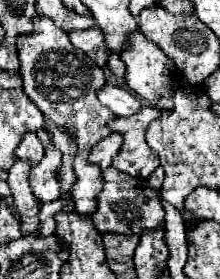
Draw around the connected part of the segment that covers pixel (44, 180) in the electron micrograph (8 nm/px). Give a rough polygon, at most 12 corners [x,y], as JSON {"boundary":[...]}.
{"boundary":[[38,129],[44,157],[30,171],[30,187],[44,201],[62,195],[58,167],[62,153],[50,133]]}

